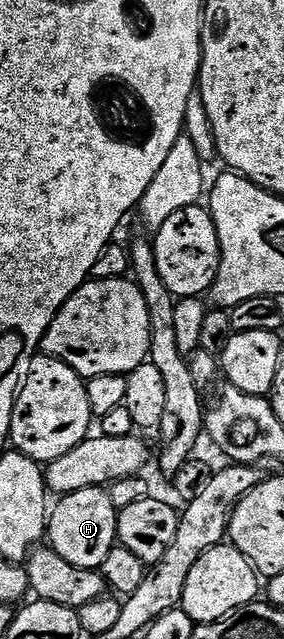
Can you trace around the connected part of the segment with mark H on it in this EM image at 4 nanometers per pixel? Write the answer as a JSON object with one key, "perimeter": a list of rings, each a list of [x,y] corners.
{"perimeter":[[[104,487],[88,488],[73,492],[69,496],[61,496],[58,504],[51,508],[47,520],[47,544],[59,554],[59,558],[67,558],[71,566],[100,569],[102,562],[111,554],[118,543],[117,514],[110,493]]]}

